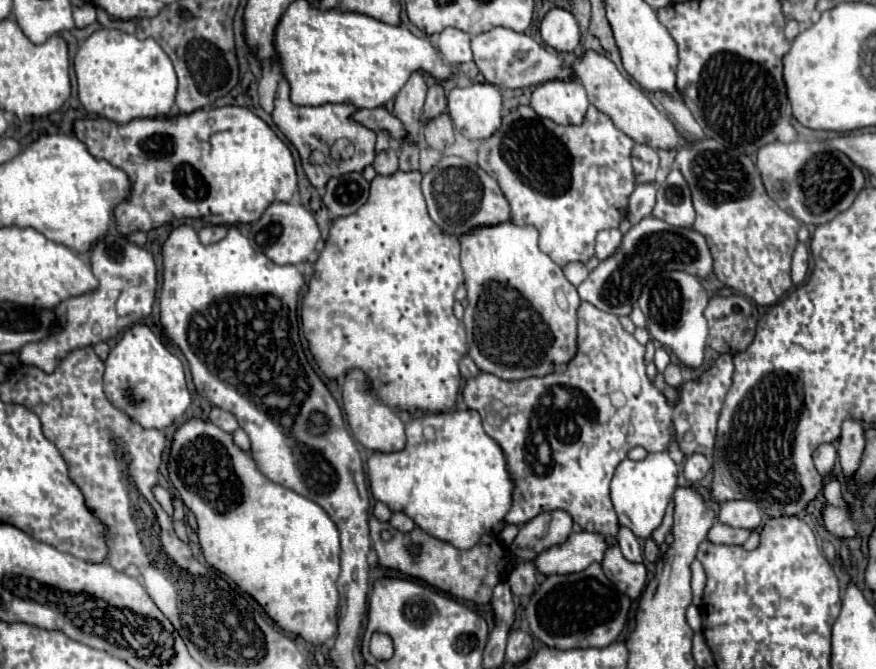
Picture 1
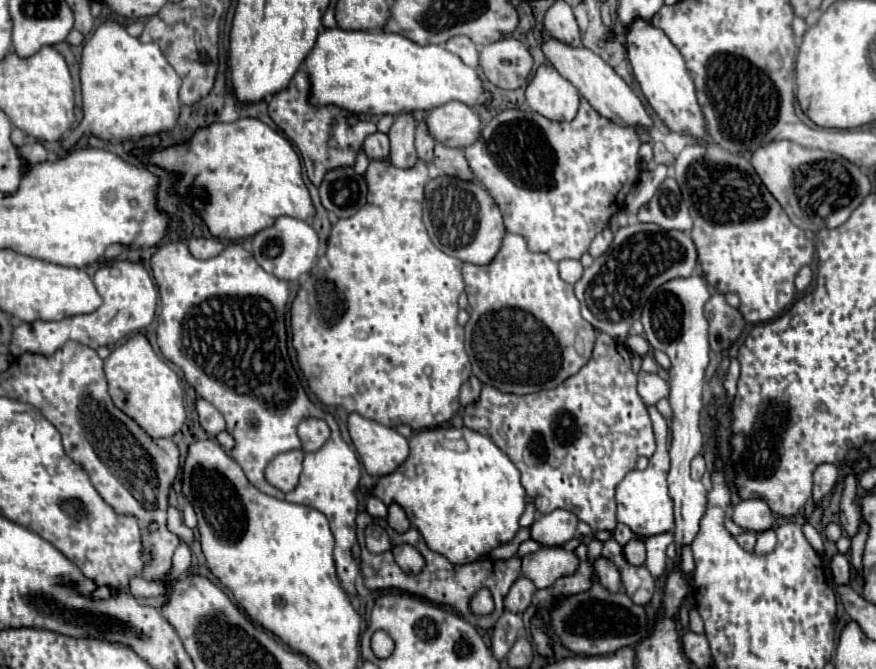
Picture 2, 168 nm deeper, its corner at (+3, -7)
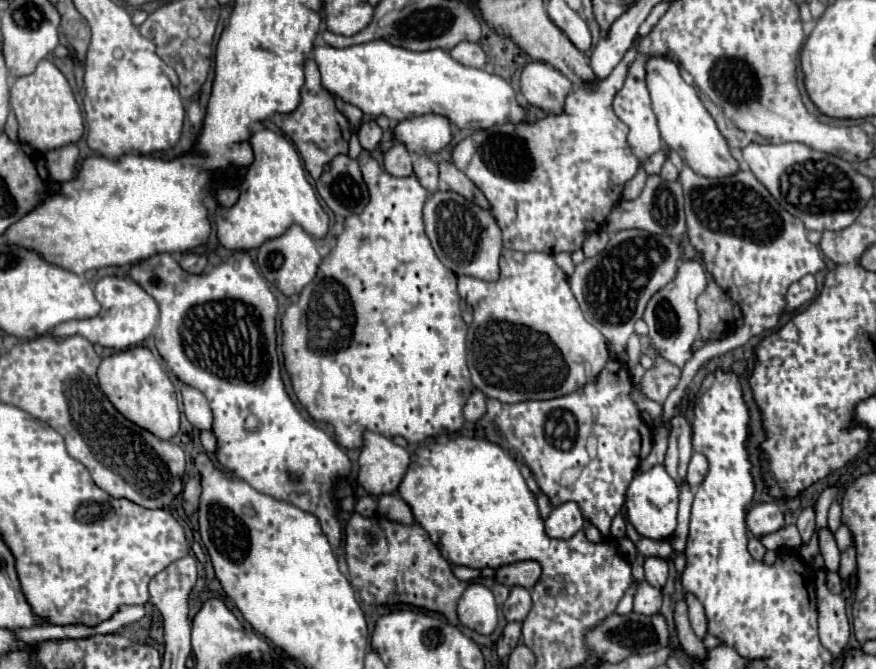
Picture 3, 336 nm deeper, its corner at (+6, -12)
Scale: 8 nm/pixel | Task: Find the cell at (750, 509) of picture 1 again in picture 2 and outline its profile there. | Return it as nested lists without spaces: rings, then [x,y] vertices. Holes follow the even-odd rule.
[[[763,499],[741,501],[739,505],[733,507],[731,519],[743,529],[753,529],[753,531],[767,531],[773,527],[775,521],[769,505]]]

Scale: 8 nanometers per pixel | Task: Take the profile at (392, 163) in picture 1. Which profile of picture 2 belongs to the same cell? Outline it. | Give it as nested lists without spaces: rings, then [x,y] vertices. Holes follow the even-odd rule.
[[[373,133],[365,139],[363,151],[367,153],[369,159],[383,159],[389,155],[389,139],[385,133]]]

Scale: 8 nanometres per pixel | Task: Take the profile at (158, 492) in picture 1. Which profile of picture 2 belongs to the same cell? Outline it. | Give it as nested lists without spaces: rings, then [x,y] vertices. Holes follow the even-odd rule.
[[[169,507],[167,509],[167,529],[173,531],[181,541],[185,541],[187,545],[193,543],[193,529],[189,529],[183,519],[181,519],[181,513],[175,509],[175,507]]]

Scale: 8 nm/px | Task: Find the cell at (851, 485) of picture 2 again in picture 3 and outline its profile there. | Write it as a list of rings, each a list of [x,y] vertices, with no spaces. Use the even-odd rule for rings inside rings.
[[[852,544],[846,552],[842,552],[842,562],[840,562],[838,574],[840,574],[842,578],[848,578],[854,570],[856,570],[856,548],[854,548],[854,544]]]

